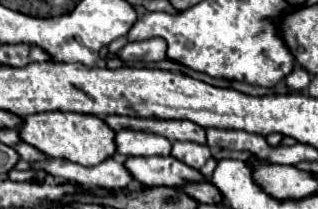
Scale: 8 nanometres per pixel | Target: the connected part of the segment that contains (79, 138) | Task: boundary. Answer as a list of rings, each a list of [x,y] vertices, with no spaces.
[[[63,111],[27,115],[23,119],[23,127],[19,135],[21,135],[21,141],[37,147],[47,157],[61,157],[61,159],[87,165],[87,167],[99,165],[103,159],[113,157],[117,153],[115,131],[97,115],[63,113]]]

